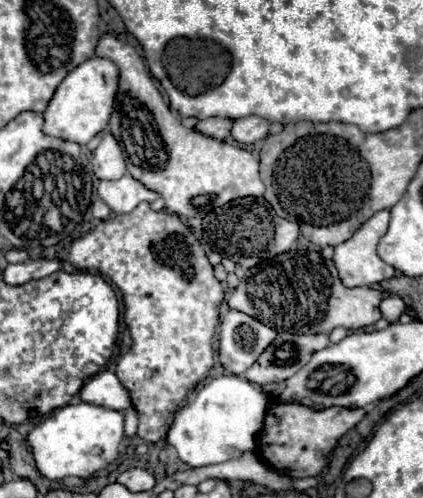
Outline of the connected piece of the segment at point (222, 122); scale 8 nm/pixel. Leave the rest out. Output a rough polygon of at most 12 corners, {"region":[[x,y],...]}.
{"region":[[205,118],[195,130],[217,140],[229,140],[233,120]]}

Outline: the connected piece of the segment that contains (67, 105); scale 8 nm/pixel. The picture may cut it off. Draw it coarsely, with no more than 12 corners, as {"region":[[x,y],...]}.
{"region":[[99,56],[55,90],[43,132],[87,144],[109,126],[119,68]]}

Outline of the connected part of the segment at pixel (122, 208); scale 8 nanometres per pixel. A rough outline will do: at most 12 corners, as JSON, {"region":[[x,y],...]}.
{"region":[[131,174],[99,182],[97,194],[115,214],[153,202]]}

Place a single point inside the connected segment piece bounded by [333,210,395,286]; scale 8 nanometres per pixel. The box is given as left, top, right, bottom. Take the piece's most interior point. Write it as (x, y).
(356, 260)

